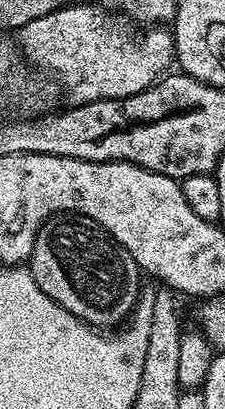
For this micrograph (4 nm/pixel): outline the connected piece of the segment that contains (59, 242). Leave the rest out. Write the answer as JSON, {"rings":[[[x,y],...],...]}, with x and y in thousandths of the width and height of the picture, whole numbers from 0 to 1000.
{"rings":[[[373,531],[213,535],[156,579],[120,650],[156,677],[156,697],[173,697],[173,707],[209,716],[209,726],[240,731],[253,748],[289,758],[293,770],[324,770],[436,804],[502,804],[551,792],[591,768],[609,736],[636,719],[636,665],[609,650],[600,628],[582,628],[582,619],[564,619],[564,609],[511,592],[444,550]]]}

